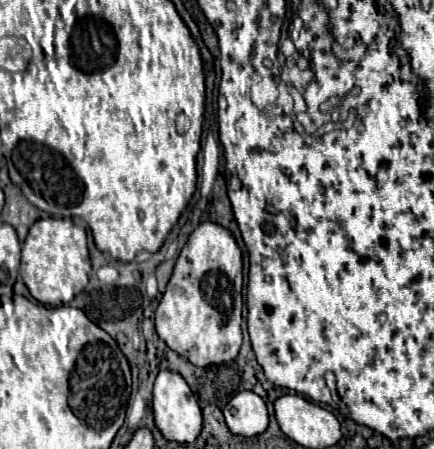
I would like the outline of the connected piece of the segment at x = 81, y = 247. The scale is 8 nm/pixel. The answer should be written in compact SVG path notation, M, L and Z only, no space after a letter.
M41 218L31 228L23 242L19 274L31 296L45 306L69 304L85 286L91 260L87 252L85 228L71 218Z

